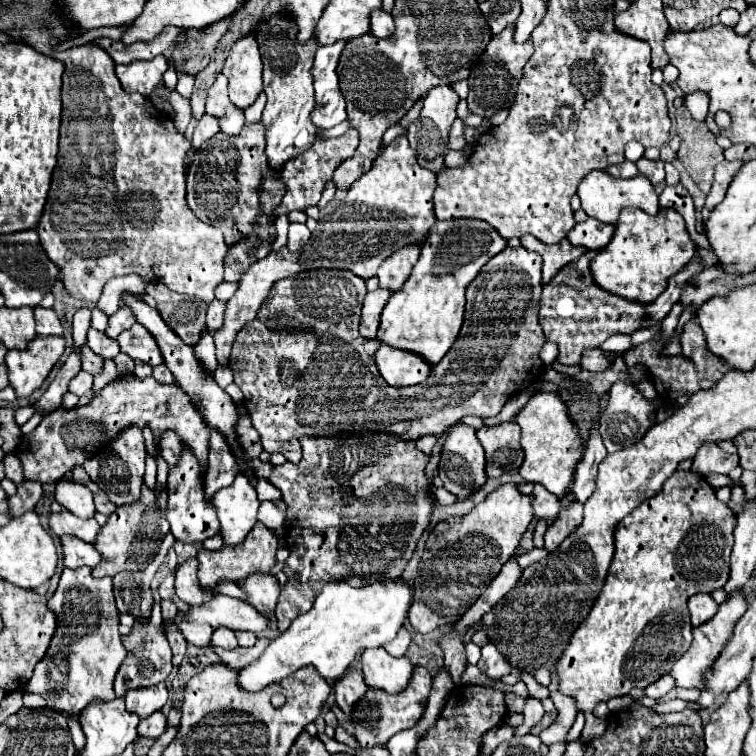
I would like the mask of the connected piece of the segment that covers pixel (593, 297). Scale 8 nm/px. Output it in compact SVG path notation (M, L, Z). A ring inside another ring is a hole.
M585 252L575 262L575 270L571 266L565 266L553 282L543 286L539 324L543 326L547 340L559 344L559 364L577 366L585 350L599 348L613 334L633 334L641 326L645 316L643 304L607 294L603 288L595 286L589 270L589 262L595 254L597 252Z

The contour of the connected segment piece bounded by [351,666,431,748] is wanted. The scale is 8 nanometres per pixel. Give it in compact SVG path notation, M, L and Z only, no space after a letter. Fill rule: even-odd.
M417 666L411 678L411 684L399 692L399 694L385 694L381 690L367 690L365 698L359 700L359 704L353 710L353 728L355 728L355 738L363 748L371 748L371 746L385 746L389 742L391 736L395 736L401 730L407 730L411 726L415 726L415 722L419 722L419 718L423 716L423 710L427 706L427 696L431 690L431 674L427 672L427 668Z

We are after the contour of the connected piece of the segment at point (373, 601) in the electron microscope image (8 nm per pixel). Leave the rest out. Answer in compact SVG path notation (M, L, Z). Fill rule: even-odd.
M403 580L375 582L365 588L353 588L347 582L329 582L309 612L299 614L287 632L271 640L257 660L239 670L237 686L247 692L259 692L303 666L315 666L327 682L337 682L355 662L357 654L367 648L381 648L397 636L409 606L411 588Z

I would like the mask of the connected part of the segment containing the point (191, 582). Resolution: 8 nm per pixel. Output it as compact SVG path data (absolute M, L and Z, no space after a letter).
M189 558L189 560L185 560L181 566L177 566L177 572L175 572L175 590L177 590L177 596L179 596L183 602L191 604L191 606L209 602L209 600L213 598L211 592L205 592L205 590L199 586L197 570L199 570L197 558Z

